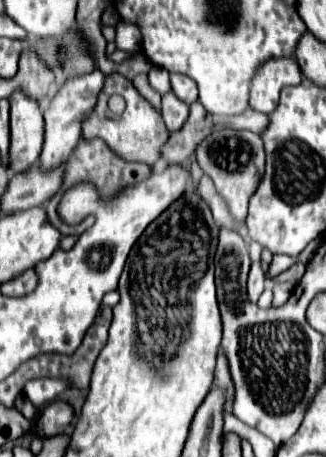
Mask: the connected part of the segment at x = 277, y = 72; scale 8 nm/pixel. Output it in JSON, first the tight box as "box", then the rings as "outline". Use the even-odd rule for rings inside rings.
{"box":[250,60,302,114],"outline":[[[270,60],[256,72],[250,86],[250,108],[262,114],[272,114],[278,106],[280,90],[284,86],[298,86],[302,82],[296,60]]]}

